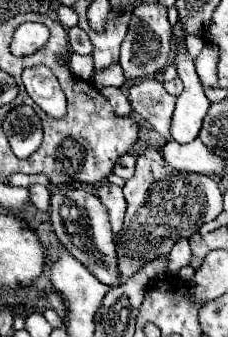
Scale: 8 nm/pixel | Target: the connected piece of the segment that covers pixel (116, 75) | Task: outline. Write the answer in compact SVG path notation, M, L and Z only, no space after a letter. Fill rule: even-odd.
M113 64L107 70L97 72L91 78L91 82L95 82L99 88L103 88L103 86L123 86L125 84L125 74L123 74L123 68L119 64Z

